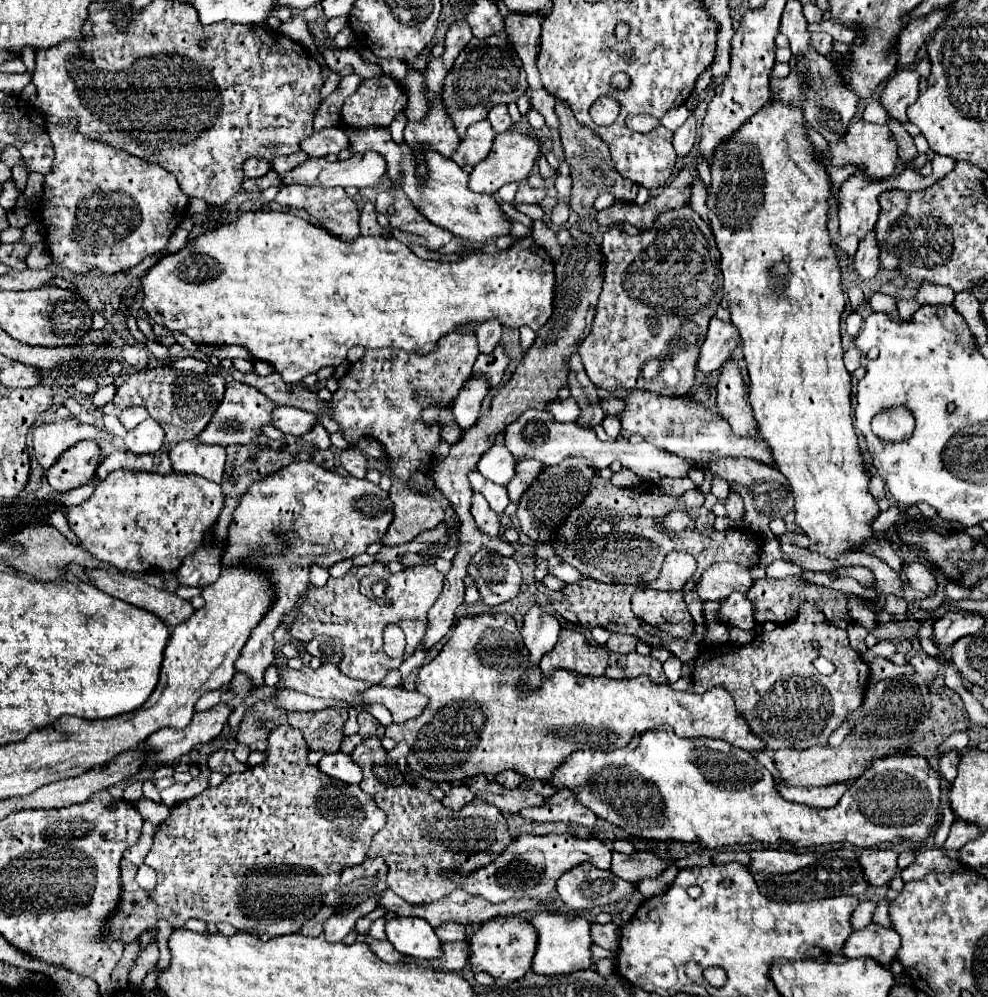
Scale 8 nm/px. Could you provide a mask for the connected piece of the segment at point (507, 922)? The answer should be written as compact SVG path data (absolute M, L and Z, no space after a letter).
M496 917L478 927L470 939L470 951L470 967L474 973L486 971L494 979L516 981L532 969L532 955L536 953L536 929L532 929L528 919Z

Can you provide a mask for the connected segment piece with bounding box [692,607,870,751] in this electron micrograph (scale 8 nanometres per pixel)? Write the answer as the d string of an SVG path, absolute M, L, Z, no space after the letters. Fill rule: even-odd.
M802 607L798 611L796 619L776 627L770 633L756 635L758 639L754 637L754 641L748 645L724 643L718 647L704 649L694 663L694 673L692 673L694 691L704 693L712 685L728 689L736 701L738 713L748 723L750 731L756 737L760 737L766 743L766 749L770 749L770 751L778 751L784 747L804 751L812 745L828 743L830 733L834 729L838 729L844 723L846 715L862 703L866 687L868 687L870 667L862 661L860 653L856 653L848 645L848 633L844 629L838 629L832 623L828 623L818 611L814 611L814 609L808 611L808 609L810 607ZM820 655L824 655L826 659L830 659L834 663L836 671L832 675L820 675L814 669L812 661Z

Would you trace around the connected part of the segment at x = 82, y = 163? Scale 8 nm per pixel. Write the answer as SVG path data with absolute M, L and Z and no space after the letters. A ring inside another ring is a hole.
M50 123L48 135L56 155L52 171L44 175L44 191L38 203L50 229L50 237L44 241L54 269L80 275L92 269L118 273L136 267L168 245L190 203L170 171L92 141L68 125Z

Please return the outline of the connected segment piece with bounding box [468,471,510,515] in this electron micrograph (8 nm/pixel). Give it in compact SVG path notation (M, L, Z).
M472 471L472 473L468 475L468 479L470 479L470 483L472 483L472 489L474 489L474 491L480 491L480 493L484 495L484 499L486 499L488 505L490 505L490 509L492 509L496 515L502 515L504 509L506 509L506 505L510 503L510 501L508 501L508 495L506 495L506 487L496 485L496 483L484 479L478 471Z

